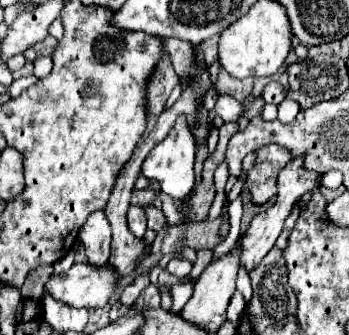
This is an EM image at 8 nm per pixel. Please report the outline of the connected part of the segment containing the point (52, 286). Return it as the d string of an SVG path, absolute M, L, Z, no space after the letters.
M76 263L66 273L52 275L46 285L44 293L62 301L70 307L104 307L114 289L116 289L116 271L108 265L104 271L96 271L88 267L88 263Z

